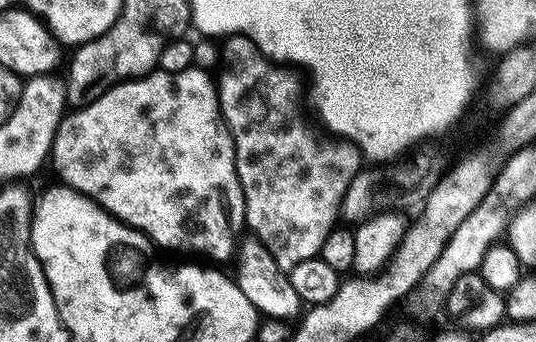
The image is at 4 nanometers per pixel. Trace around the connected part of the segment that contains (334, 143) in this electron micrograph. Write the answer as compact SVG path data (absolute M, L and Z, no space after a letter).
M240 33L224 36L222 41L219 57L223 60L223 70L217 73L219 106L235 144L237 179L245 198L245 225L250 236L261 242L277 261L277 267L290 271L297 267L297 263L305 263L305 259L319 255L321 243L325 243L340 218L341 199L345 199L349 183L353 183L353 179L361 172L361 166L355 162L360 152L355 145L345 140L327 139L331 141L319 142L311 135L295 110L297 83L289 74L292 72L268 61L259 48Z

